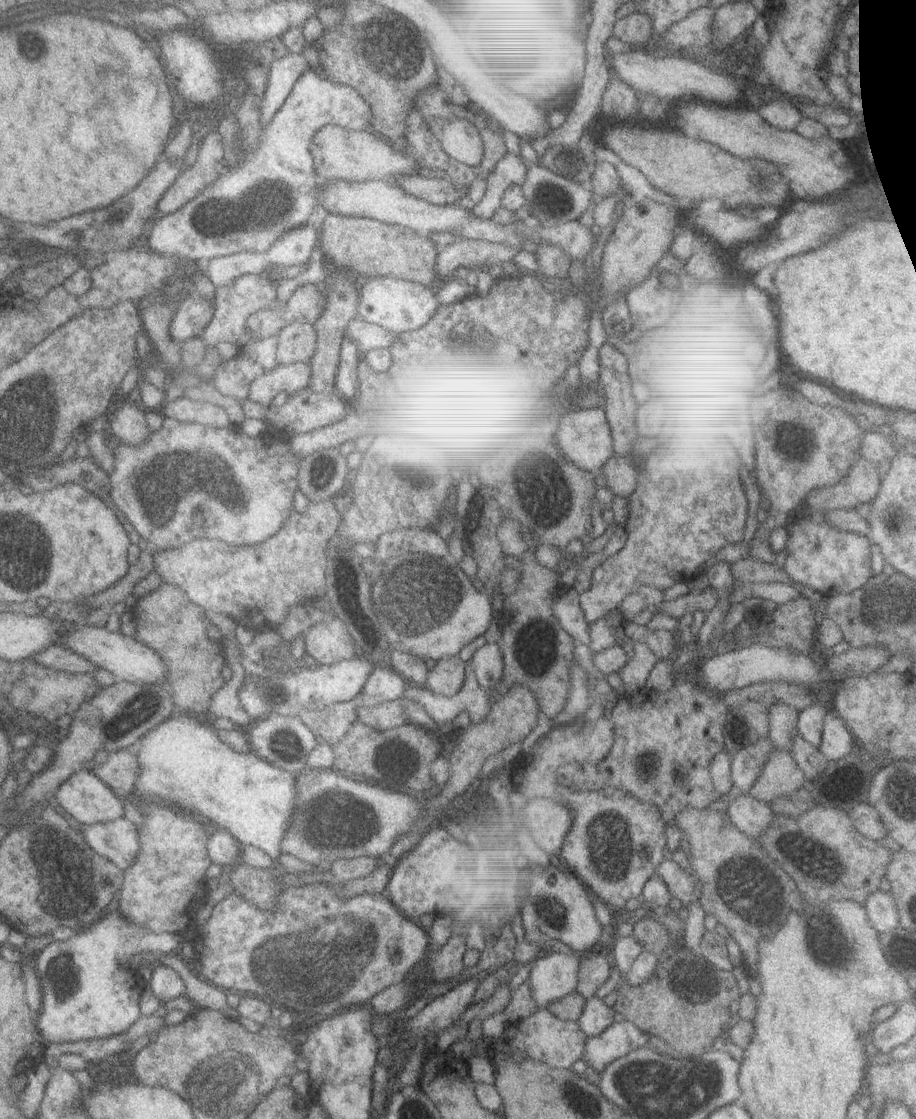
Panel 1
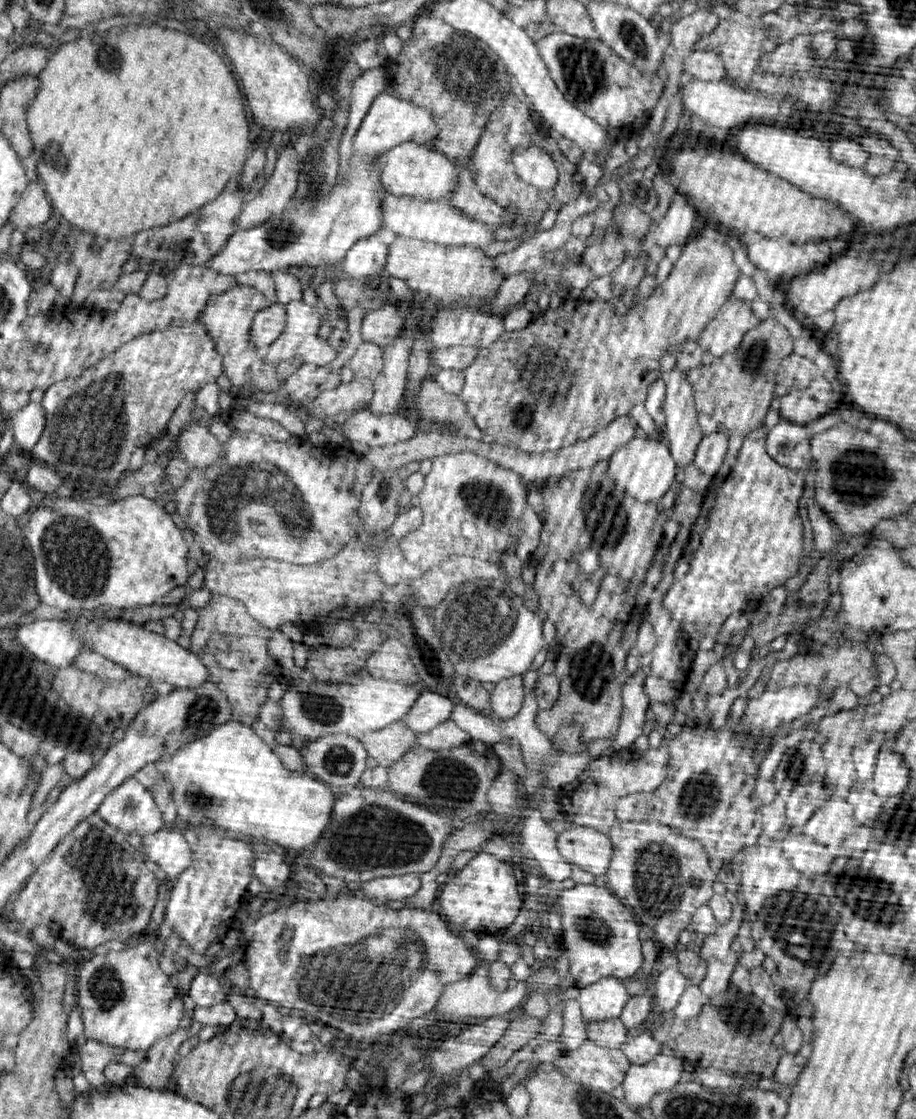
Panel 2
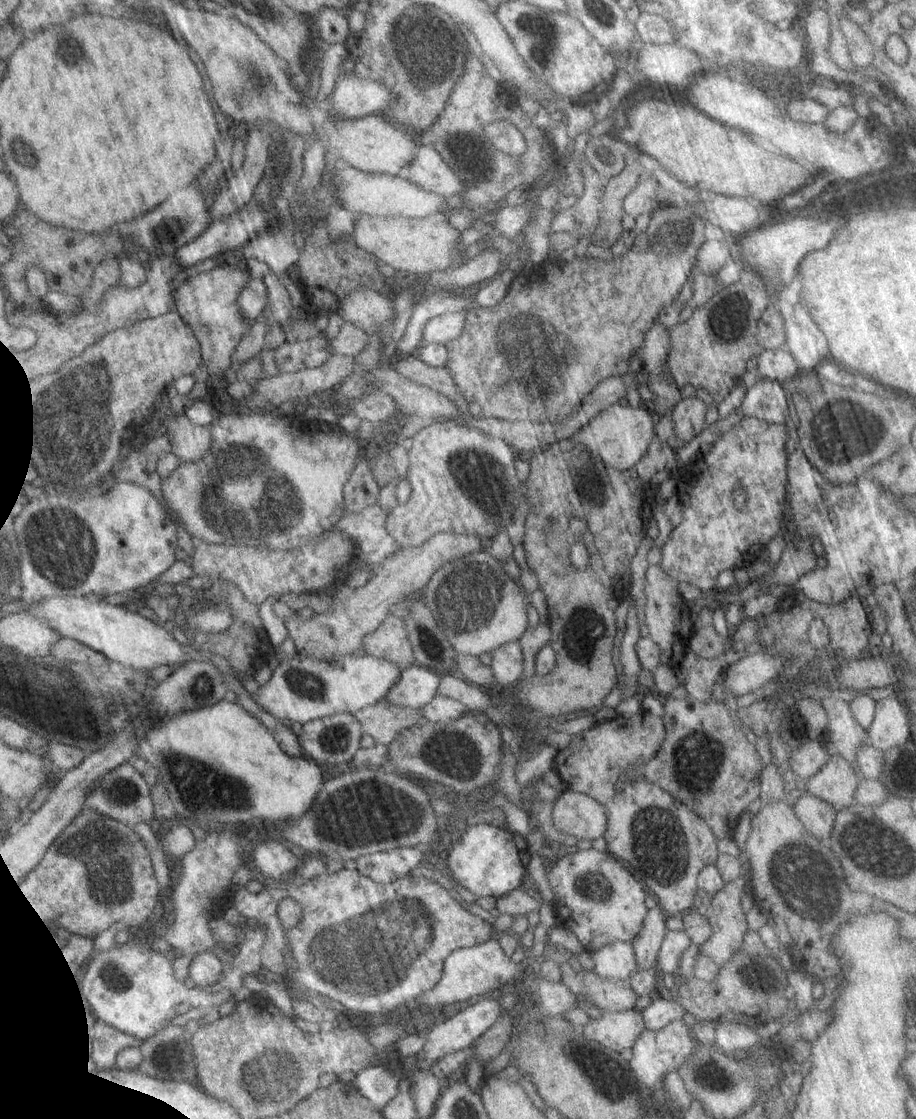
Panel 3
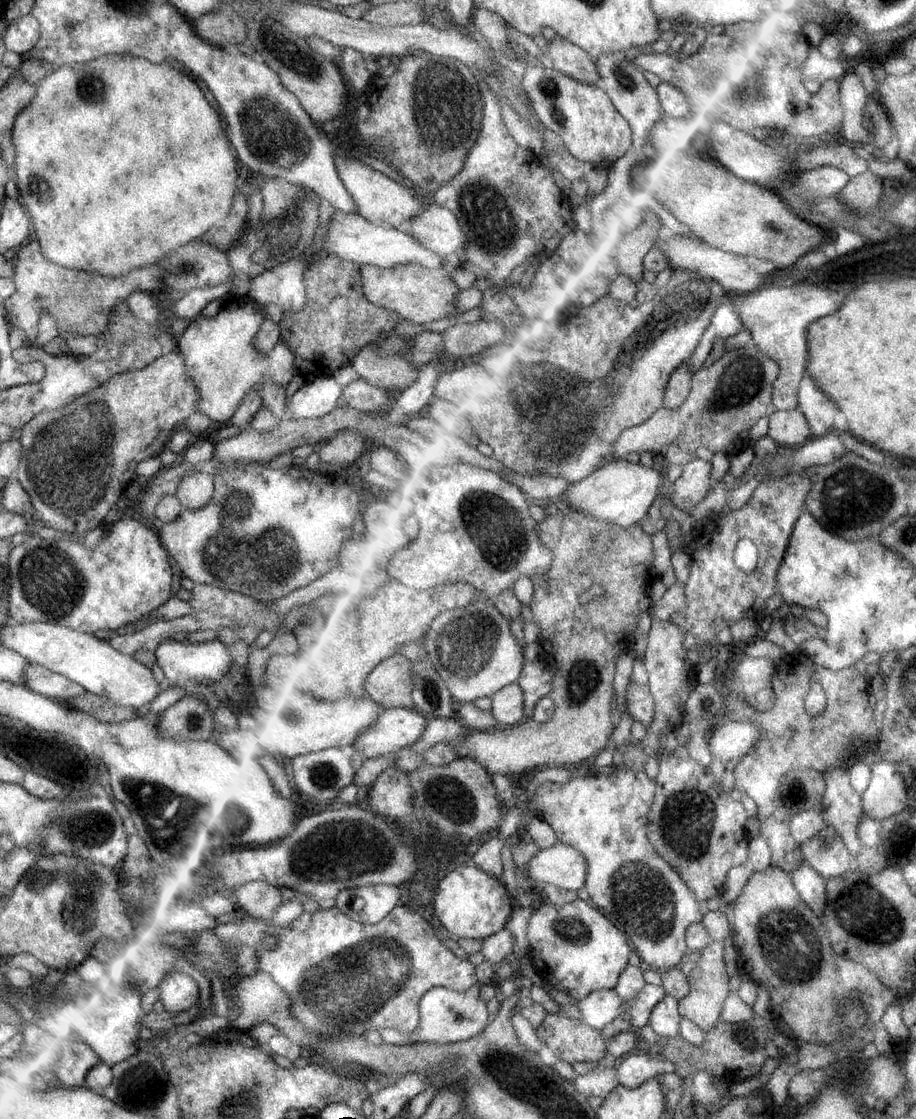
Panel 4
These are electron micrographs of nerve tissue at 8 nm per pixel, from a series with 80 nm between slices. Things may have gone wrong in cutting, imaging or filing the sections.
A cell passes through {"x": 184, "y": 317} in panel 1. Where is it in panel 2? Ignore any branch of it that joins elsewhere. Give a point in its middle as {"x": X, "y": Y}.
{"x": 269, "y": 324}

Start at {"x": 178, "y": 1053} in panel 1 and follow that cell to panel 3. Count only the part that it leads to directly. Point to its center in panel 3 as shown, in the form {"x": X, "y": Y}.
{"x": 256, "y": 1059}

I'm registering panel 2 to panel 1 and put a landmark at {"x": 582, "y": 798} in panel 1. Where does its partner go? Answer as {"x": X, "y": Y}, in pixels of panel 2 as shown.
{"x": 630, "y": 826}

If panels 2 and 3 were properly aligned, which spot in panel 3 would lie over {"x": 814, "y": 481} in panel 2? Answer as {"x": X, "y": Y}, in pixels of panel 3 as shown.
{"x": 794, "y": 436}

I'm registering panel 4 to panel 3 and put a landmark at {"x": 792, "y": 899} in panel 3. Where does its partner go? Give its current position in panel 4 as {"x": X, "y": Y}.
{"x": 772, "y": 960}

